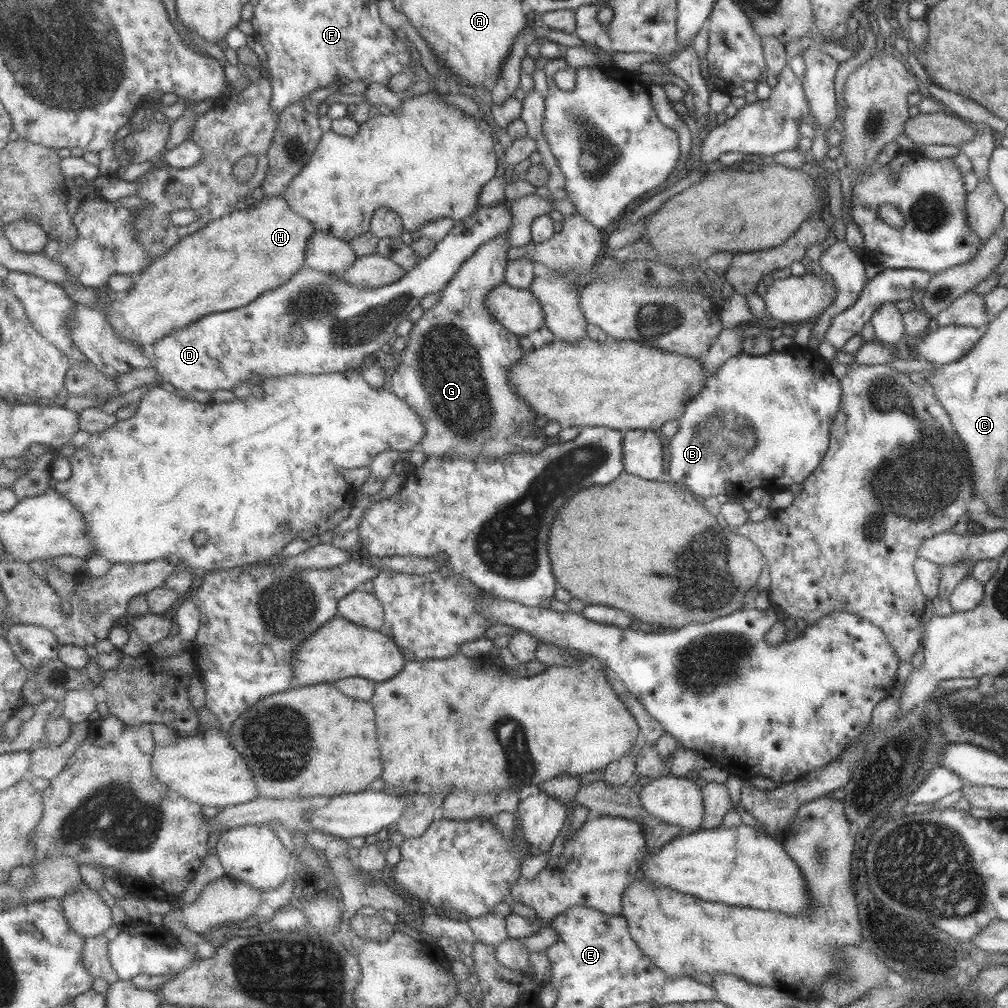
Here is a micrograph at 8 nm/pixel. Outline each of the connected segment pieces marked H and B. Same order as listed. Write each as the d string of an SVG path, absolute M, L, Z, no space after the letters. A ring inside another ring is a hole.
M284 195L265 196L259 202L252 202L245 210L236 210L217 221L213 220L198 233L183 238L179 245L155 259L145 272L139 274L137 284L128 293L119 295L108 307L105 304L103 311L119 335L139 343L141 347L154 345L173 331L208 315L251 305L265 292L289 282L307 265L308 245L316 230L315 223L291 209Z
M791 345L786 350L781 351L773 351L771 353L762 354L762 355L751 355L751 354L745 354L745 353L739 353L735 356L727 359L721 366L718 366L717 370L714 374L704 374L701 377L703 377L703 383L705 383L705 386L699 390L699 394L695 394L691 400L687 400L685 402L683 414L679 416L677 420L678 428L677 432L671 436L671 439L669 439L669 444L667 450L669 451L669 460L668 460L668 473L671 477L671 482L673 482L675 485L680 486L681 488L685 488L687 491L692 492L699 498L700 500L707 498L707 496L717 496L717 494L727 494L727 495L734 495L739 498L746 498L748 496L748 493L750 492L751 488L762 488L767 493L773 493L775 489L782 489L788 487L790 484L799 484L802 483L803 480L813 470L815 470L815 466L819 464L819 460L825 455L825 452L827 451L828 444L829 444L829 437L830 437L830 426L832 425L833 419L835 418L835 414L837 410L839 410L839 402L841 402L841 385L839 384L839 381L837 378L835 378L830 371L830 365L828 365L827 361L819 353L817 353L815 348L811 348L808 345L804 346L795 346Z

